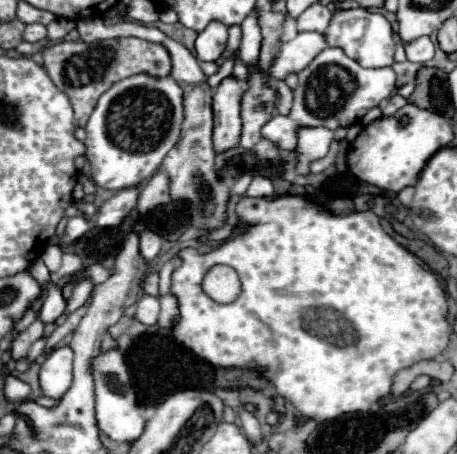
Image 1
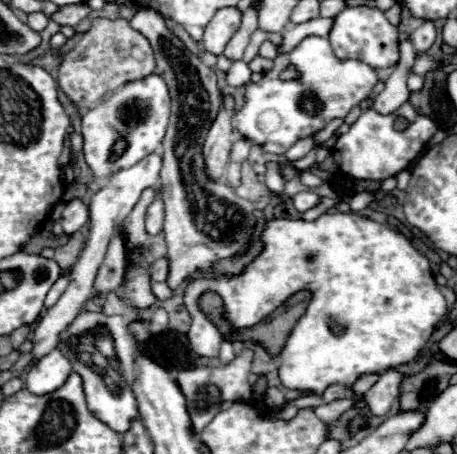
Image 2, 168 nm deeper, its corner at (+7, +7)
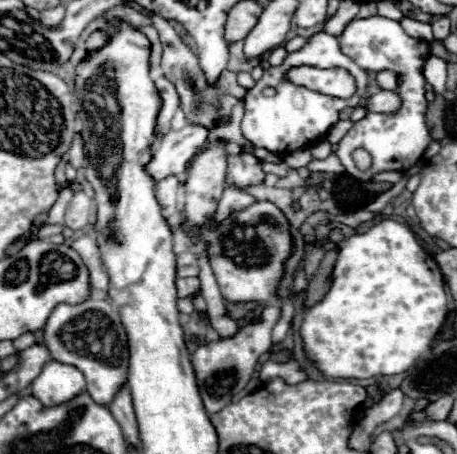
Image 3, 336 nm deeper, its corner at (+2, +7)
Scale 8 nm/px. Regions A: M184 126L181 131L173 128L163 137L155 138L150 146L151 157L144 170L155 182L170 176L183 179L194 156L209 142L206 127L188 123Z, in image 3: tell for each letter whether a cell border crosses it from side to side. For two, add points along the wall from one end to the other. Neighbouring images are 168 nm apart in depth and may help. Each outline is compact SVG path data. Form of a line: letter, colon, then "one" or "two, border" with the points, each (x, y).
A: one

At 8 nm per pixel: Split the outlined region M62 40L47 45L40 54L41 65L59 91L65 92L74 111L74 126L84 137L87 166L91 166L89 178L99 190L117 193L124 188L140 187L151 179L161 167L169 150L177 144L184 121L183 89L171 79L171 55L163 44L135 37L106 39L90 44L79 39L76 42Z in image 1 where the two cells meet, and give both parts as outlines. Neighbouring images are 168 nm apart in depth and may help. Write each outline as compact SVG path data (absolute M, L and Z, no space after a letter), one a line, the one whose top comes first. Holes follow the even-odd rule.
M135 37L106 39L97 44L90 44L79 39L76 42L62 40L47 45L40 54L41 65L51 77L59 91L65 92L74 111L74 126L83 131L101 94L112 84L135 74L150 74L163 77L170 75L172 69L171 55L163 44L150 42Z
M143 73L119 80L101 94L82 131L83 134L87 133L87 138L84 137L83 141L88 169L91 166L91 173L88 171L88 175L99 190L105 188L114 194L124 188L139 188L151 179L151 176L160 169L166 154L179 141L184 121L183 98L183 89L171 79L170 75L157 77Z

